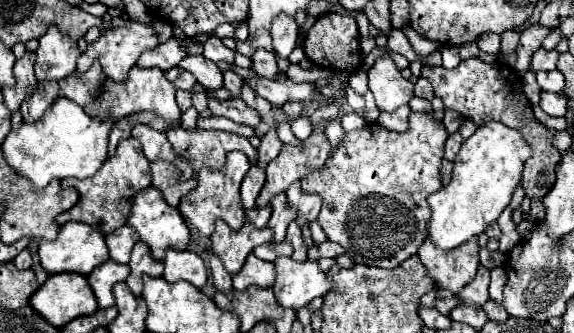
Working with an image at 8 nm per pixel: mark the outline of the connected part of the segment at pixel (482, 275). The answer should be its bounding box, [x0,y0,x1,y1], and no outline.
[457,265,489,305]

